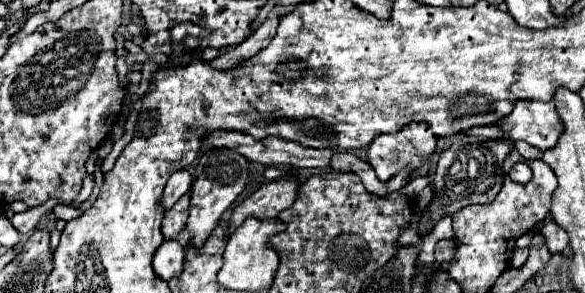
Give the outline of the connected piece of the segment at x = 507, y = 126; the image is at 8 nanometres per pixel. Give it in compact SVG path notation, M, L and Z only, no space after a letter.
M518 101L514 111L498 127L506 133L504 141L512 143L522 139L540 151L552 149L564 131L552 101Z

